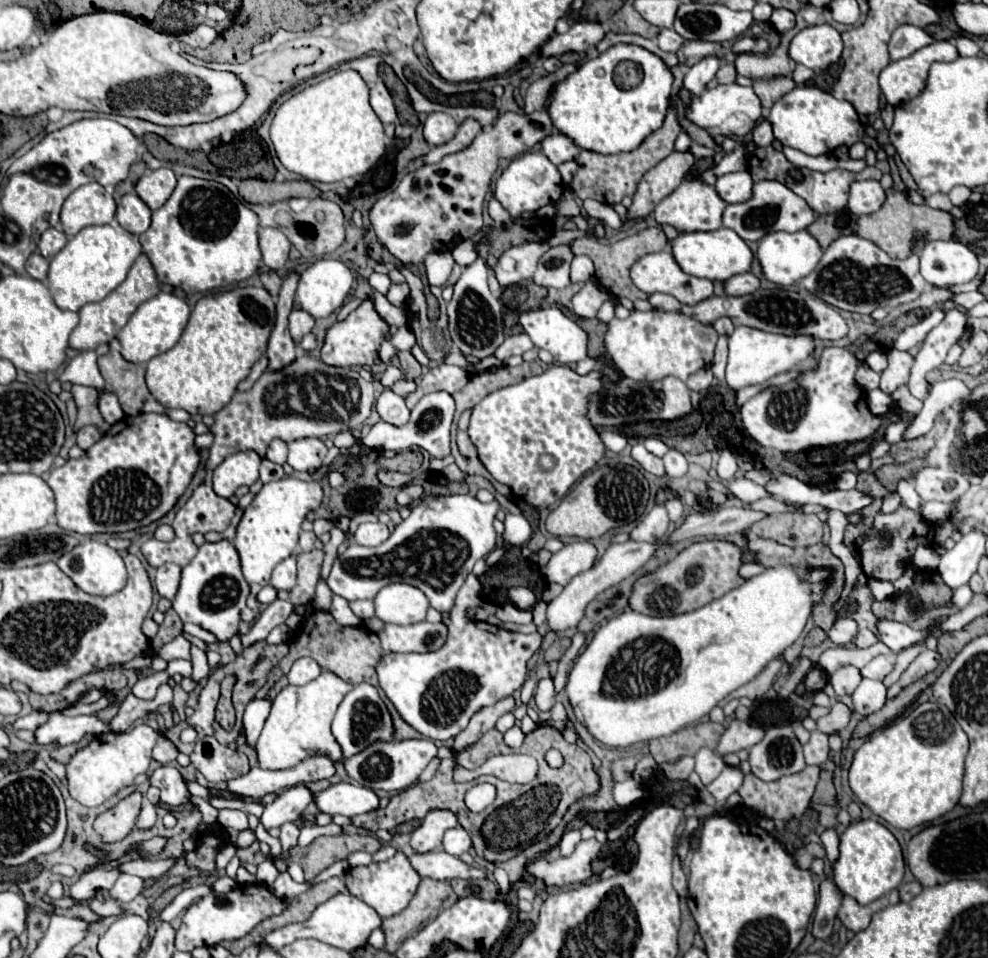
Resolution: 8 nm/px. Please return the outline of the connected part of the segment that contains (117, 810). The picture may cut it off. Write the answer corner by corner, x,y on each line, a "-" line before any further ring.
140,791
130,793
116,807
100,813
94,821
94,829
100,833
104,841
124,839
134,829
140,805
142,805
142,793

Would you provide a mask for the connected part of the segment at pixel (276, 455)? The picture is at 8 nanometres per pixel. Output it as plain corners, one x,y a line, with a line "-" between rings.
274,439
274,441
270,443
270,447
268,447
266,457
268,457
270,461
278,463
278,465
284,465
284,463
286,463
286,453
288,453
286,443
284,443
282,439

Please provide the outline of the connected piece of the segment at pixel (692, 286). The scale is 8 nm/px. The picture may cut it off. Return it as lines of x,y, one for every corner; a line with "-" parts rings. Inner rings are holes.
664,249
664,251
658,251
658,253
650,253
650,255
644,255
642,259
638,259
634,263
634,267
630,269
630,277
634,281
634,285
652,295
652,293
668,293
668,295
674,295
680,303
686,303
686,305
696,305
708,297
714,295
714,283
710,279
698,279
698,277
692,277
684,271
680,271
680,265
676,263
676,259
672,259
672,251
670,249

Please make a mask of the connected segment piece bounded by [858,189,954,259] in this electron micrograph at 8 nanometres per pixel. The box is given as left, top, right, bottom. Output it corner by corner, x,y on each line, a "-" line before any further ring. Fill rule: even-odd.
888,189
886,195
888,195
886,203
882,205
880,211
858,217
858,235
860,237
876,243
882,251
886,251
894,259
906,259
910,255
910,245
912,245
912,233
914,231
926,231
928,229
930,241
932,239
952,239
952,235
954,235
954,217
948,211
932,209
926,203
914,205
914,203
908,201
906,191

